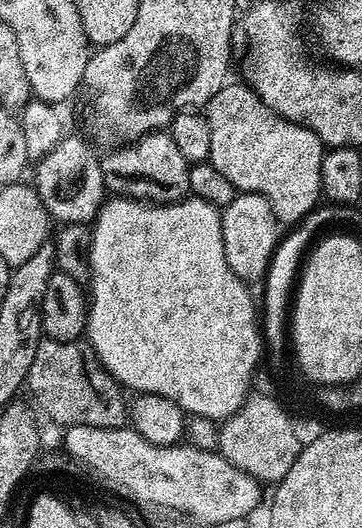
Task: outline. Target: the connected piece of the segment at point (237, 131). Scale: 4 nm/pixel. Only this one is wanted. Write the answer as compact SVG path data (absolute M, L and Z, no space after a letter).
M236 81L219 88L209 101L211 152L208 162L219 168L238 192L266 198L278 223L300 223L318 209L320 202L317 201L322 201L321 165L326 147L315 132L279 116L259 100L251 87Z

